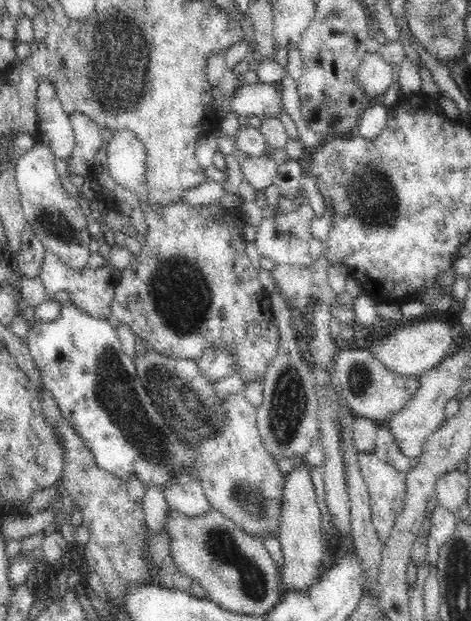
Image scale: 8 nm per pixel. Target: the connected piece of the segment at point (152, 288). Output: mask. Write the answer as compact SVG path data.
M118 130L116 135L112 136L107 147L107 161L106 167L110 177L112 177L116 184L120 184L123 188L127 188L136 194L136 198L140 198L140 205L142 211L145 213L145 220L147 223L147 233L144 235L144 245L137 246L134 249L135 259L131 265L121 271L121 275L117 276L115 285L114 300L112 303L111 315L118 318L118 322L124 326L130 326L132 332L136 337L141 339L146 349L150 349L165 357L172 357L188 361L198 361L204 357L207 347L214 347L216 350L222 350L223 353L233 357L233 374L237 371L242 375L244 383L262 383L265 370L268 365L278 355L279 344L279 328L276 325L276 319L271 308L271 302L267 291L260 284L258 279L258 271L252 266L250 258L246 254L245 240L236 231L234 226L226 226L226 224L218 224L214 214L206 208L206 206L190 206L186 202L180 201L178 204L160 205L158 203L149 203L148 198L144 196L146 192L146 160L147 149L144 142L137 137L137 134L132 130Z

